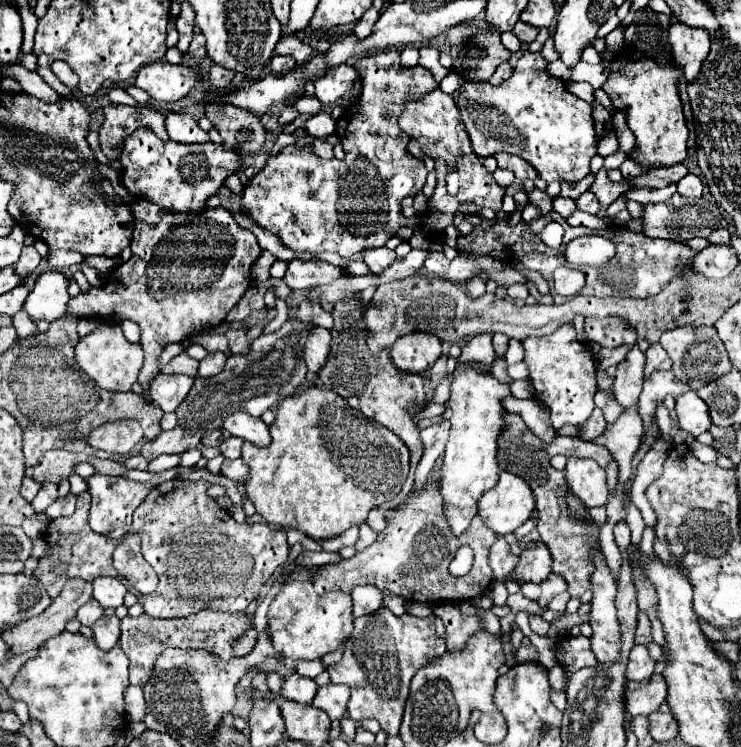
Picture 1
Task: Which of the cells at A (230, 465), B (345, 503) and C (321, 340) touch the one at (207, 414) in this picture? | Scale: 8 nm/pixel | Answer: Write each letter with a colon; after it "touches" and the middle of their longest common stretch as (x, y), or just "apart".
A: apart
B: touches (287, 396)
C: touches (303, 348)

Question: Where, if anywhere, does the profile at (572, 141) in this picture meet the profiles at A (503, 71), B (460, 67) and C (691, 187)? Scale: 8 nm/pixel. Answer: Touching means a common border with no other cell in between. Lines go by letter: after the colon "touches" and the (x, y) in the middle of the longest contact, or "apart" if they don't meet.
A: touches (503, 82)
B: touches (475, 81)
C: apart

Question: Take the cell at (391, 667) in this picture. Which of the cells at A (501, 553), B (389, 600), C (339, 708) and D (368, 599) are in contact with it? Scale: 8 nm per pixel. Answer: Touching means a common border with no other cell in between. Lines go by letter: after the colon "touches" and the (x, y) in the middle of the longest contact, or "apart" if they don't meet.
A: apart
B: touches (394, 612)
C: touches (349, 693)
D: touches (370, 613)

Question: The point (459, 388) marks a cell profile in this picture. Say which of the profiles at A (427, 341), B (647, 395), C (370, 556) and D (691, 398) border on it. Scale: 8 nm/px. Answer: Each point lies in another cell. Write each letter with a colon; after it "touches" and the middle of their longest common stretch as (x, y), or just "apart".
A: apart
B: apart
C: touches (445, 514)
D: apart

